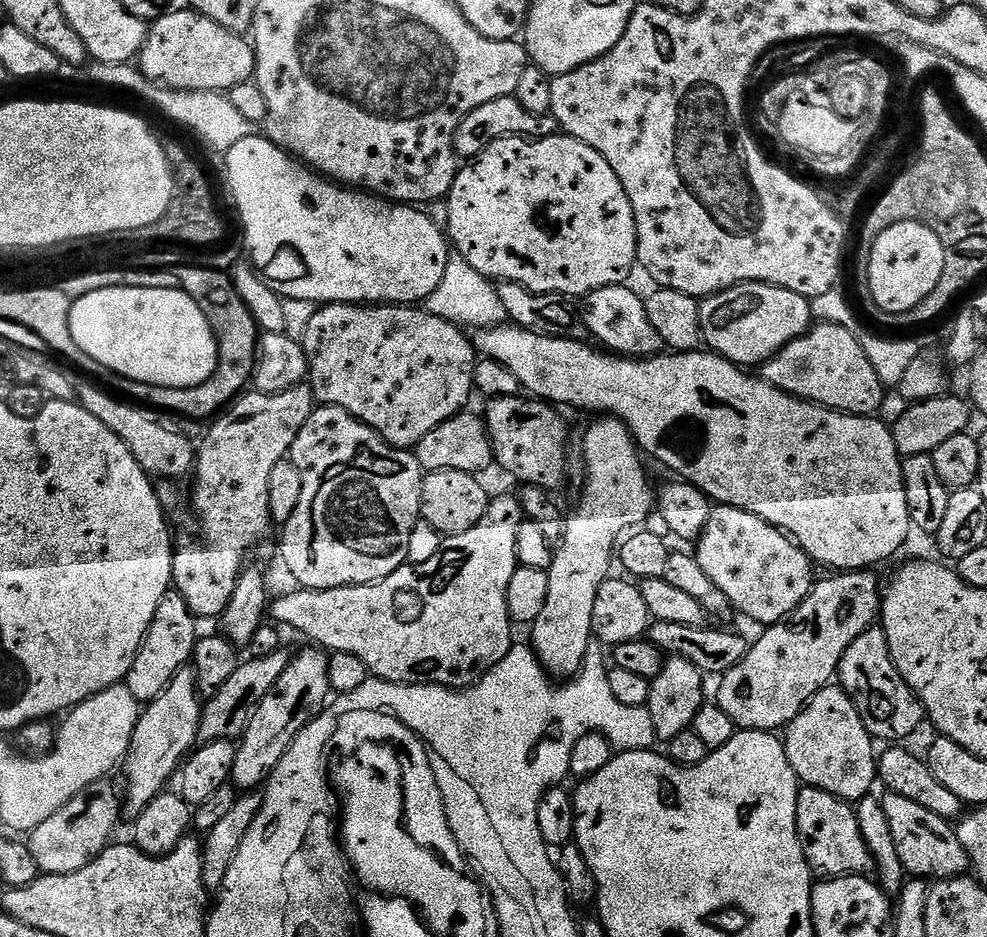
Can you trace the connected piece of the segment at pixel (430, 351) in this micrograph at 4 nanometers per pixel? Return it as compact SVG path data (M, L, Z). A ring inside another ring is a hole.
M330 303L317 307L303 340L304 353L308 355L308 380L313 397L321 405L346 410L354 418L358 418L363 424L373 428L392 447L405 450L415 449L416 443L422 438L426 438L426 434L430 434L430 430L434 430L434 426L442 426L442 422L465 411L469 407L468 399L474 396L474 370L478 353L475 343L467 334L469 335L461 325L451 324L446 318L438 318L420 306L365 306L363 304Z

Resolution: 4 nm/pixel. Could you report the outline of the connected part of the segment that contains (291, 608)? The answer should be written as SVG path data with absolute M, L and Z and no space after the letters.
M493 495L482 522L466 534L445 539L430 562L405 564L377 584L355 584L334 590L299 590L271 601L270 616L277 625L285 624L305 636L305 641L329 653L354 654L366 662L375 679L395 684L440 684L444 688L471 688L512 649L514 625L506 606L506 586L514 578L518 526L525 520L519 499Z

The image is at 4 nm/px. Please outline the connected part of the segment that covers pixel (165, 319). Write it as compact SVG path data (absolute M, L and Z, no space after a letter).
M176 286L91 289L73 299L68 325L70 334L74 334L74 342L78 342L78 350L86 350L86 354L90 354L90 358L94 358L101 369L108 371L109 368L110 371L125 376L130 380L128 382L140 386L152 384L153 389L193 388L209 380L218 366L220 350L206 314L199 308L194 297Z

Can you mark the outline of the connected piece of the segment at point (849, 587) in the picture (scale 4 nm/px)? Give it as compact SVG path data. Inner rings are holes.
M848 570L843 574L828 574L825 580L817 579L813 583L812 593L800 603L798 610L794 610L787 620L765 627L756 644L754 640L749 647L746 658L719 677L719 706L730 714L737 729L752 734L772 734L787 729L794 717L823 688L833 683L840 670L842 654L846 654L850 642L879 621L882 584L876 581L874 573L872 570Z

